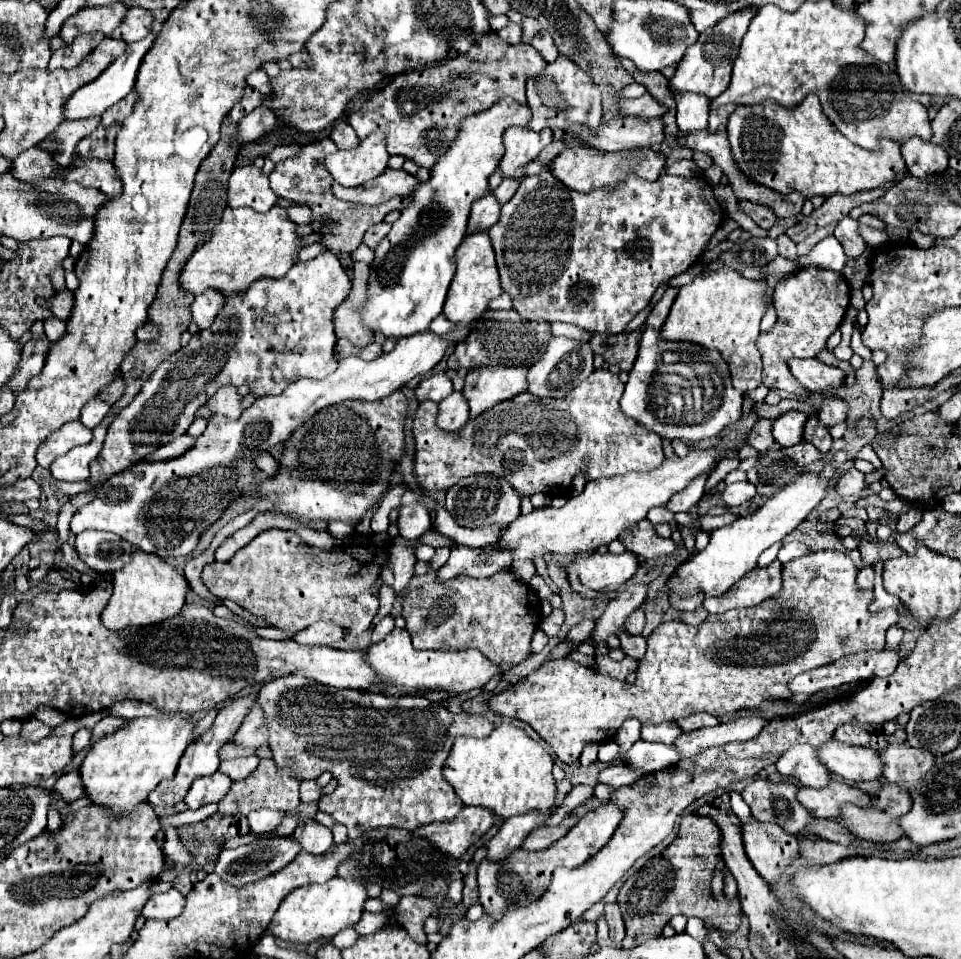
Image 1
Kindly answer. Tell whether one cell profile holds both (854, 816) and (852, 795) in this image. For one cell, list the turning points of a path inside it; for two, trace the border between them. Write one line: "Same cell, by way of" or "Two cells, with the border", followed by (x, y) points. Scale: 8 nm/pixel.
Two cells, with the border (837, 820), (843, 814), (843, 809), (845, 809), (845, 805), (856, 805), (859, 807), (873, 806), (871, 796)

